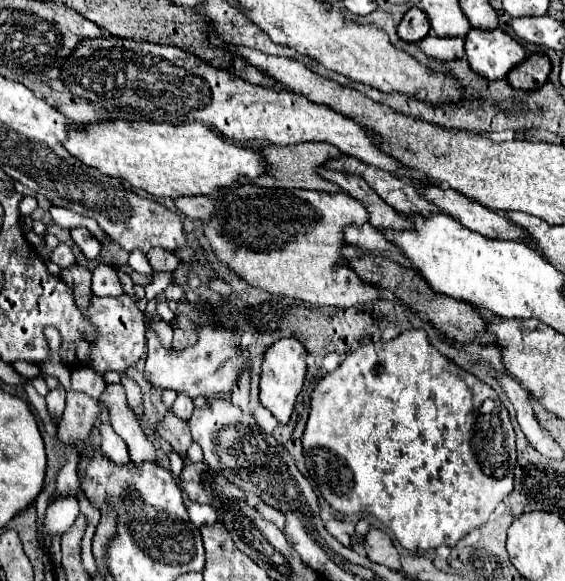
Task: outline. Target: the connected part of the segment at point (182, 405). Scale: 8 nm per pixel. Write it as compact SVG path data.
M178 394L176 402L174 402L174 406L172 406L172 412L174 412L178 418L182 418L184 422L188 422L190 416L192 416L192 410L194 410L192 400L190 400L186 394Z

